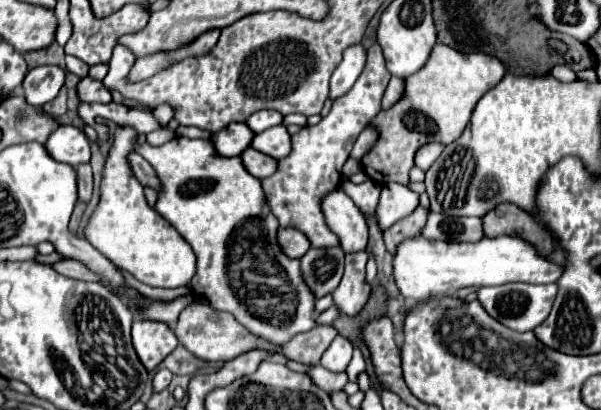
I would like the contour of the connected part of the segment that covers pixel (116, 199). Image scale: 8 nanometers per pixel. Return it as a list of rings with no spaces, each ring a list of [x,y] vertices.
[[[118,127],[114,145],[108,153],[104,179],[100,187],[100,203],[86,225],[86,239],[108,257],[116,267],[126,269],[138,281],[150,287],[188,287],[196,273],[196,257],[188,241],[160,217],[144,199],[144,189],[132,175],[126,157],[132,151],[136,131],[130,127]]]

